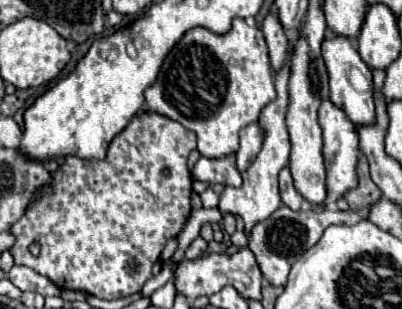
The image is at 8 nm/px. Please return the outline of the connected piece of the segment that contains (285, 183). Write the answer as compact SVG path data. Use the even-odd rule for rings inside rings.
M287 167L279 173L279 195L281 195L281 201L283 201L289 209L299 211L303 199L301 199L301 195L295 191L293 179L291 179L291 173L289 173Z

